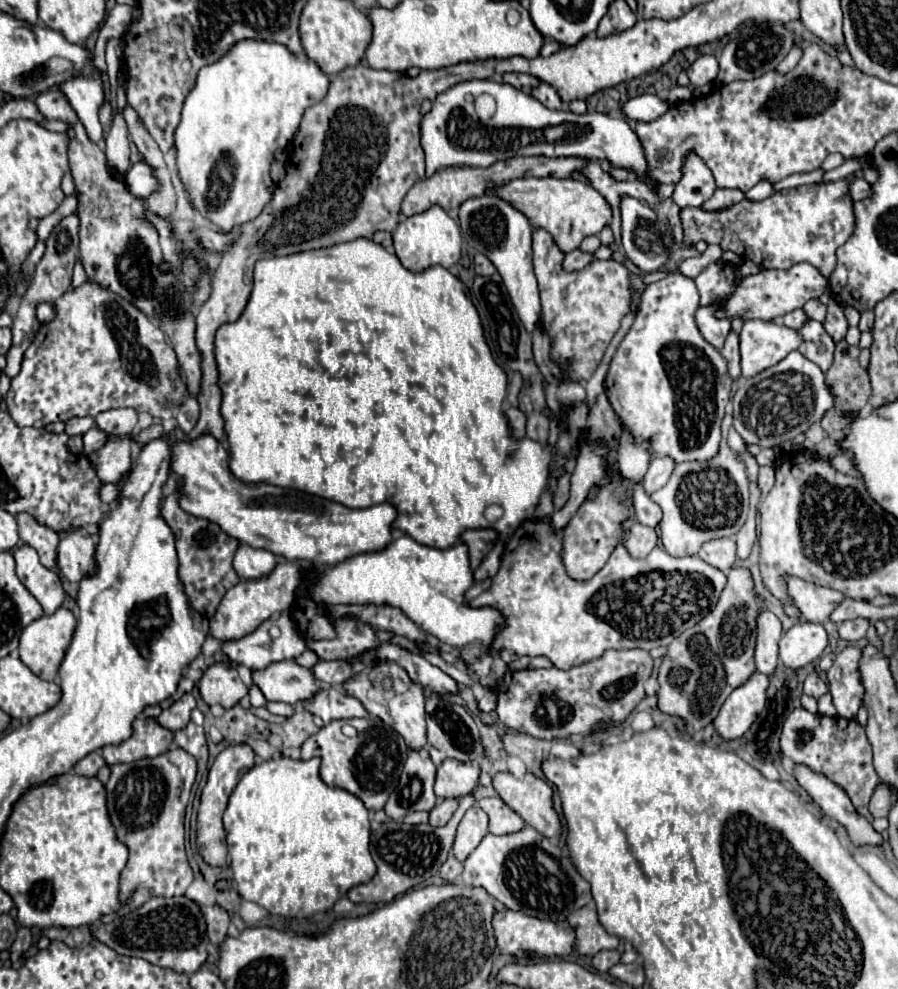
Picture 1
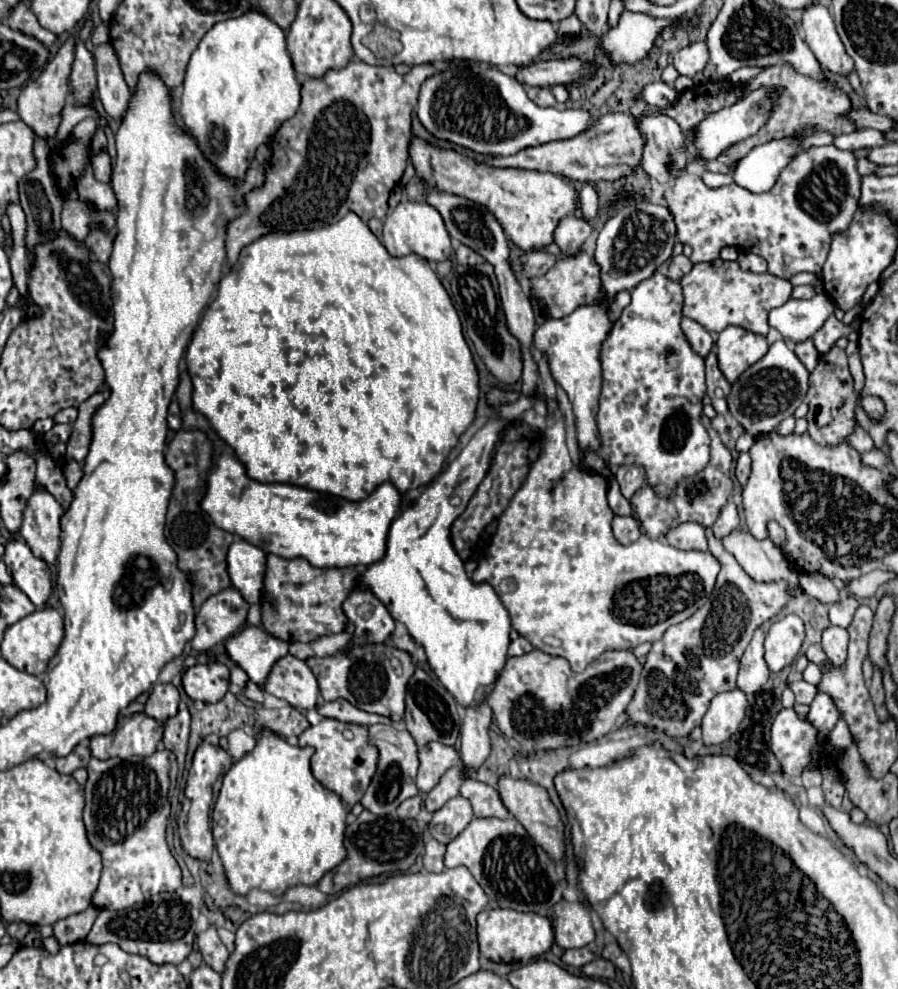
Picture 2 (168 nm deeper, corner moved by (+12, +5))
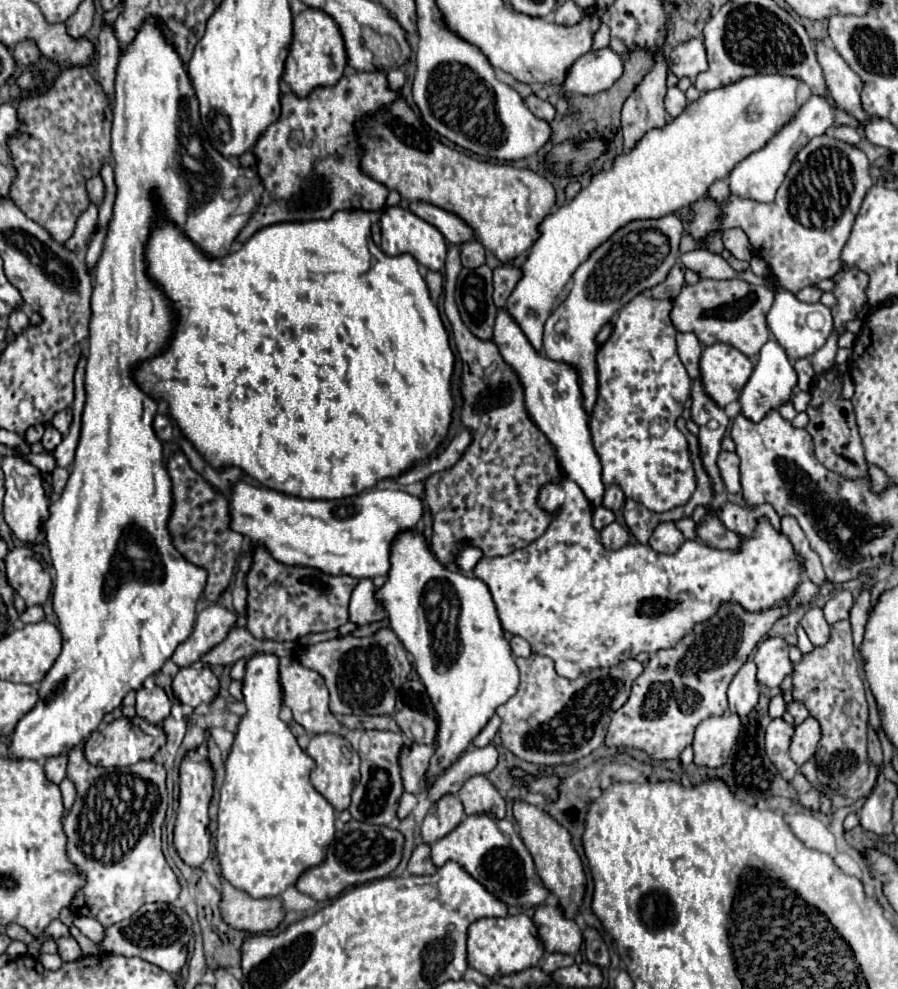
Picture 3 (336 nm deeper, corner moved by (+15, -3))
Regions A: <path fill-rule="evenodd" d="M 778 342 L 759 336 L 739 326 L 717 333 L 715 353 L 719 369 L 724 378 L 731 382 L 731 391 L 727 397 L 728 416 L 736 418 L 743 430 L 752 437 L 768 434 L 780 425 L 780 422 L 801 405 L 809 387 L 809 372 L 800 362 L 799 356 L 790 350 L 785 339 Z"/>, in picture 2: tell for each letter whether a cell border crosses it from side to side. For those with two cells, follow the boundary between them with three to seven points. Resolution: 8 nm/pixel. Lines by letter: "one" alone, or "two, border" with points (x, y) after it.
A: two, border (770, 341), (768, 349), (763, 356), (752, 363), (731, 383)

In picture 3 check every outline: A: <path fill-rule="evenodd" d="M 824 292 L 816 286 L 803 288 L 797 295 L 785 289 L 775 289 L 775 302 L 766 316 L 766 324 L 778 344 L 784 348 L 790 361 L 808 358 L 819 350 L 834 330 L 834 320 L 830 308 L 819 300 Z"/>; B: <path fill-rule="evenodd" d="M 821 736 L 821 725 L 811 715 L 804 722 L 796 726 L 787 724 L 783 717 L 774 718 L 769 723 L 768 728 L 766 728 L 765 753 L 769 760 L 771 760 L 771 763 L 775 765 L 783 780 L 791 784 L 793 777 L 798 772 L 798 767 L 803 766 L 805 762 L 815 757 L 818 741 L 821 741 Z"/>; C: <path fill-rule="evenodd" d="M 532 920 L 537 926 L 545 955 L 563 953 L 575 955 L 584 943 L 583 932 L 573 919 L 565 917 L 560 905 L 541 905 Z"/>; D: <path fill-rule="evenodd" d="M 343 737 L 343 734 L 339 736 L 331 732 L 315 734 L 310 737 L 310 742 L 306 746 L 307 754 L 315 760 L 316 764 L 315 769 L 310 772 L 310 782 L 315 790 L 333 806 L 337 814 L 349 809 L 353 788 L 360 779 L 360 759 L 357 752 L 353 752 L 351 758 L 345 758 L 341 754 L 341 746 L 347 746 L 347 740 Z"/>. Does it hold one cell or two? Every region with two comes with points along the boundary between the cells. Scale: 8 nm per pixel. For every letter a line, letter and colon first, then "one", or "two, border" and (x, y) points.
A: two, border (796, 295), (801, 301), (819, 302)
B: two, border (795, 726), (789, 741), (789, 755), (798, 766)
C: one
D: one

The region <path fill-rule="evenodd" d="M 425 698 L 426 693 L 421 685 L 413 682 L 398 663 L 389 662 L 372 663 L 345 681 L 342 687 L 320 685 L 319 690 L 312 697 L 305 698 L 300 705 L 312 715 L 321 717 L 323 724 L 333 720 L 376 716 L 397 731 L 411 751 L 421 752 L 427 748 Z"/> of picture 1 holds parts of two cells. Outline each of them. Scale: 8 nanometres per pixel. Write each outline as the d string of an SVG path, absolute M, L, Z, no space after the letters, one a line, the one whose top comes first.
M372 663L342 685L343 690L356 697L368 711L369 716L380 718L385 725L397 731L411 751L421 752L427 748L427 721L425 711L426 693L420 684L413 682L408 672L398 663Z
M320 685L312 697L305 698L300 704L312 715L321 717L323 724L333 720L368 717L362 703L343 690L342 687Z

